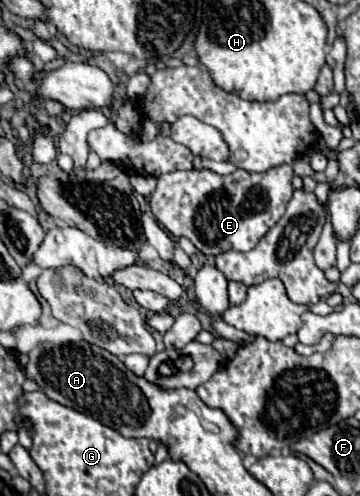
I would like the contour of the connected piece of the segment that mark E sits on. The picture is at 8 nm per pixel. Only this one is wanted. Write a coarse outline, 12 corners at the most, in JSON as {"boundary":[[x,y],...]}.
{"boundary":[[289,164],[157,178],[153,216],[205,256],[249,252],[293,194]]}

